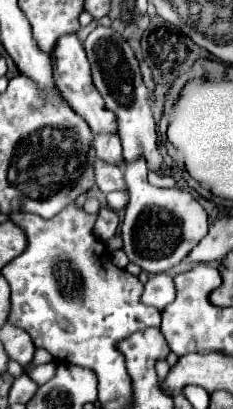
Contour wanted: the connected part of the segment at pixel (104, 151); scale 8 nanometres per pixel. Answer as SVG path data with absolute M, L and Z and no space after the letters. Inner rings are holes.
M95 135L95 151L97 151L97 157L105 163L111 163L111 165L119 165L123 161L123 155L121 155L121 141L117 135Z

